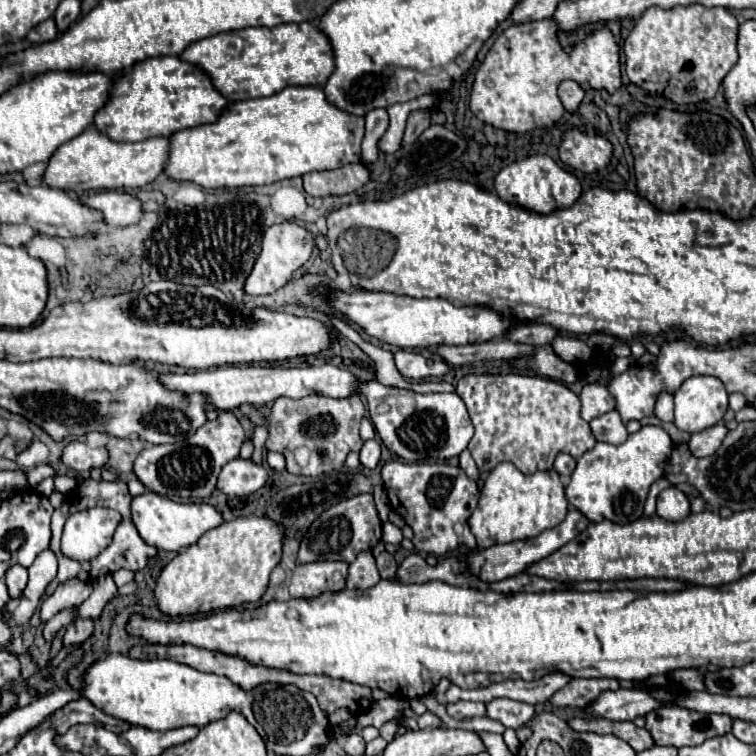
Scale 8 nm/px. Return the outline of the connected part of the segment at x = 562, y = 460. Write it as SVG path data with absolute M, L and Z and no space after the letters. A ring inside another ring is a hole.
M560 453L556 457L556 461L554 461L554 469L560 473L560 477L562 477L564 485L566 485L570 481L572 471L576 469L576 459L572 455L568 455L568 453Z

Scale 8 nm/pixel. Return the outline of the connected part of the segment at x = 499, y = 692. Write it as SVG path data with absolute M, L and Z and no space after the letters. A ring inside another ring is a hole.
M552 673L550 677L542 677L538 681L508 679L508 681L492 683L488 687L480 687L480 689L462 689L458 685L450 685L450 689L446 691L446 703L456 703L456 701L490 703L492 699L508 697L508 699L514 699L514 701L536 705L536 703L548 701L568 681L570 681L570 677L566 677L564 673Z

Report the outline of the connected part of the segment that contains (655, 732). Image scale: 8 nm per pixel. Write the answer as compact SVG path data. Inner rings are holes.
M676 705L660 707L646 715L646 729L662 747L700 745L706 739L722 737L732 731L730 715L704 715Z

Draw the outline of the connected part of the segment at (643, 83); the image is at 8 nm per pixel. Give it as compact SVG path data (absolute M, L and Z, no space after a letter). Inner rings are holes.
M676 5L672 9L650 7L636 21L624 41L626 73L648 93L658 93L678 105L694 105L716 95L722 79L738 61L736 51L738 21L724 7L706 9L704 5ZM708 13L708 25L704 15Z

